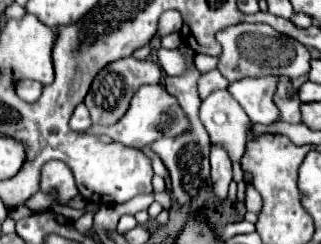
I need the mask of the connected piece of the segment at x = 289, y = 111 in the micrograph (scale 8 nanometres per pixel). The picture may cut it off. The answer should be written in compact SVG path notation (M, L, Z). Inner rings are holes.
M279 76L274 100L280 110L280 121L293 124L300 123L302 122L300 114L301 102L298 100L297 93L288 96L288 86L290 86L290 80L284 78L284 76Z

